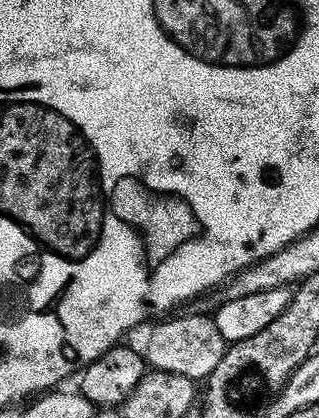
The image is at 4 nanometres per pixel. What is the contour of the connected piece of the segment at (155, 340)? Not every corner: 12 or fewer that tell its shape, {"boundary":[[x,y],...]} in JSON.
{"boundary":[[212,315],[148,329],[150,369],[204,381],[227,341]]}

